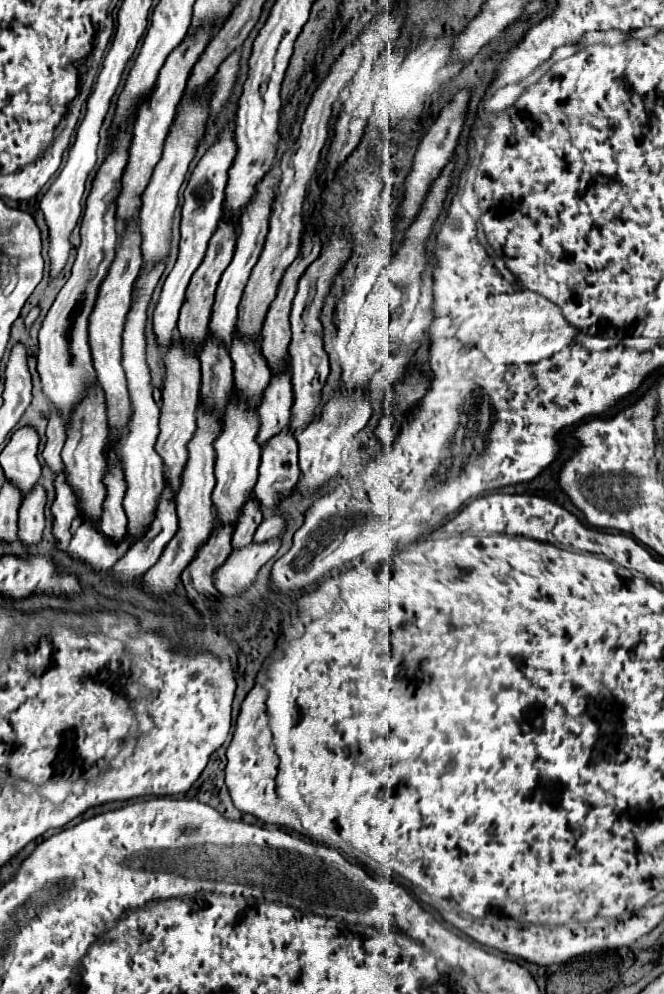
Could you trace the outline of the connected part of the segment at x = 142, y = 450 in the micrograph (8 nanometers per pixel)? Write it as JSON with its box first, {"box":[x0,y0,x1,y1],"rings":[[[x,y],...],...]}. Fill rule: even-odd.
{"box":[121,262,165,544],"rings":[[[159,262],[159,266],[151,268],[149,274],[145,274],[139,282],[139,292],[137,292],[137,302],[131,308],[131,314],[127,314],[127,322],[125,322],[125,330],[123,330],[123,368],[127,374],[127,382],[129,382],[129,392],[131,392],[131,408],[133,408],[133,416],[129,422],[129,434],[125,436],[125,442],[121,446],[121,458],[123,458],[123,476],[127,482],[127,492],[123,498],[123,508],[127,514],[127,542],[135,544],[139,542],[145,532],[149,530],[153,518],[155,518],[155,510],[157,510],[157,500],[159,494],[165,488],[165,480],[163,480],[163,460],[159,458],[159,454],[155,452],[155,438],[159,436],[159,406],[155,404],[153,396],[151,396],[151,376],[149,376],[149,368],[145,364],[145,310],[147,304],[151,300],[153,288],[157,286],[161,274],[163,274],[165,264]]]}

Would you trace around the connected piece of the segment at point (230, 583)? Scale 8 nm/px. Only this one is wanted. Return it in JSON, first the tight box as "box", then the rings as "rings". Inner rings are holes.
{"box":[215,542,281,596],"rings":[[[281,542],[251,544],[243,550],[233,550],[227,562],[215,570],[215,586],[225,596],[241,596],[257,578],[261,566],[265,566],[279,550]]]}

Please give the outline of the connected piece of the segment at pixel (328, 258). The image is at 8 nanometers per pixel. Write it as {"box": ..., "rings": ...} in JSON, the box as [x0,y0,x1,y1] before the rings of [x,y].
{"box":[289,236,351,434],"rings":[[[331,236],[325,252],[303,272],[303,276],[299,280],[299,288],[297,288],[297,294],[295,294],[295,300],[291,306],[291,314],[289,314],[291,332],[293,332],[293,338],[289,344],[291,386],[293,386],[293,408],[291,408],[293,416],[289,422],[289,430],[293,430],[293,434],[299,434],[301,430],[305,430],[307,424],[311,424],[311,420],[315,420],[315,408],[319,404],[321,390],[323,390],[327,374],[329,374],[329,360],[323,350],[323,328],[319,322],[319,314],[321,314],[323,298],[329,292],[331,278],[343,266],[343,262],[349,258],[349,254],[351,254],[349,238]]]}

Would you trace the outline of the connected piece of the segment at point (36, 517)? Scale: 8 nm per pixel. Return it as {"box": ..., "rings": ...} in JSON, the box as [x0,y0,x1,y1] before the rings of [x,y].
{"box":[17,484,45,546],"rings":[[[37,484],[19,508],[19,532],[17,532],[17,536],[19,536],[23,546],[35,546],[41,542],[41,534],[45,528],[43,506],[45,506],[45,492],[43,492],[43,486]]]}

